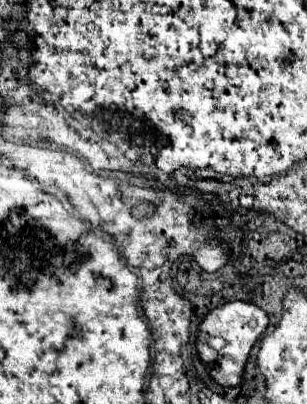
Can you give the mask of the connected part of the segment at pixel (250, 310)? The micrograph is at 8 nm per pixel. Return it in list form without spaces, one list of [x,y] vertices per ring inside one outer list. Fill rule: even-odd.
[[[225,302],[205,314],[205,318],[199,324],[195,346],[197,346],[201,362],[207,366],[213,382],[217,382],[219,386],[225,386],[225,388],[237,386],[241,382],[241,370],[249,358],[249,350],[253,348],[255,340],[265,332],[267,324],[269,324],[267,314],[249,302]],[[209,336],[221,336],[225,340],[225,346],[221,350],[209,348],[205,342],[205,338],[209,338]]]

